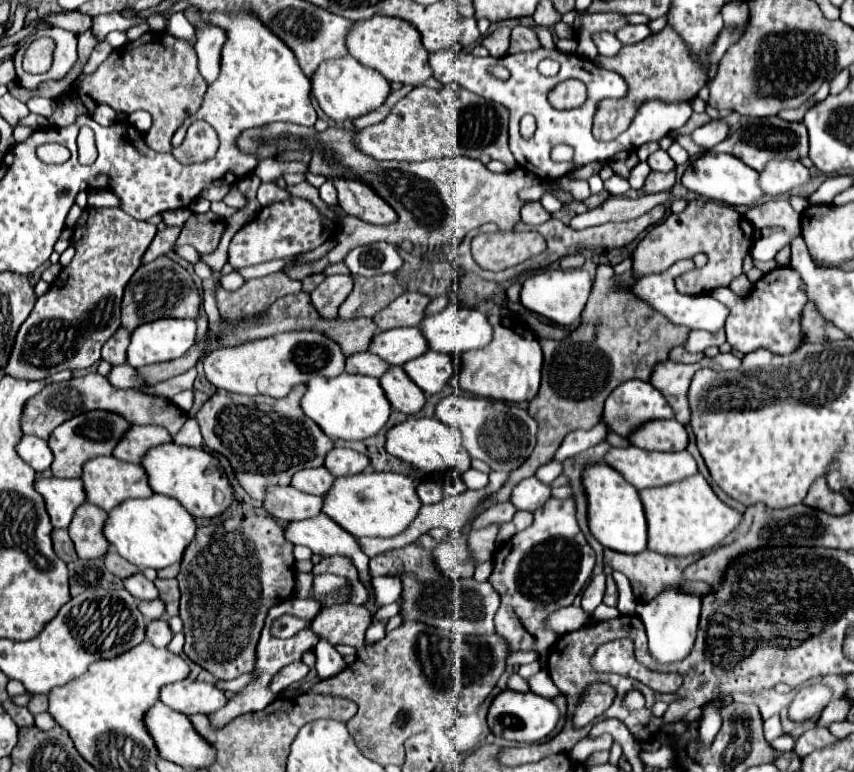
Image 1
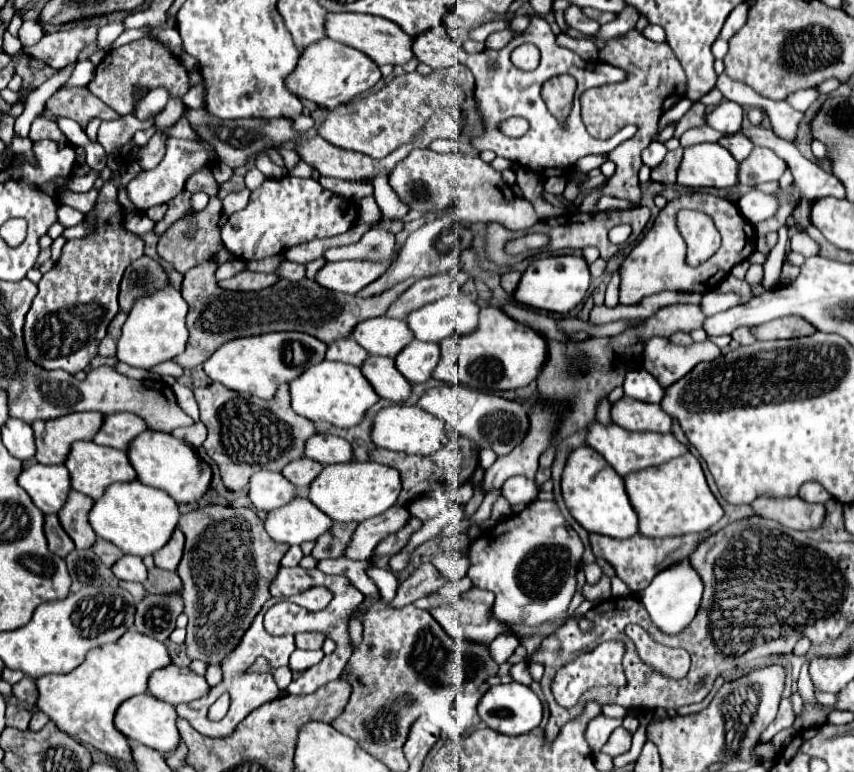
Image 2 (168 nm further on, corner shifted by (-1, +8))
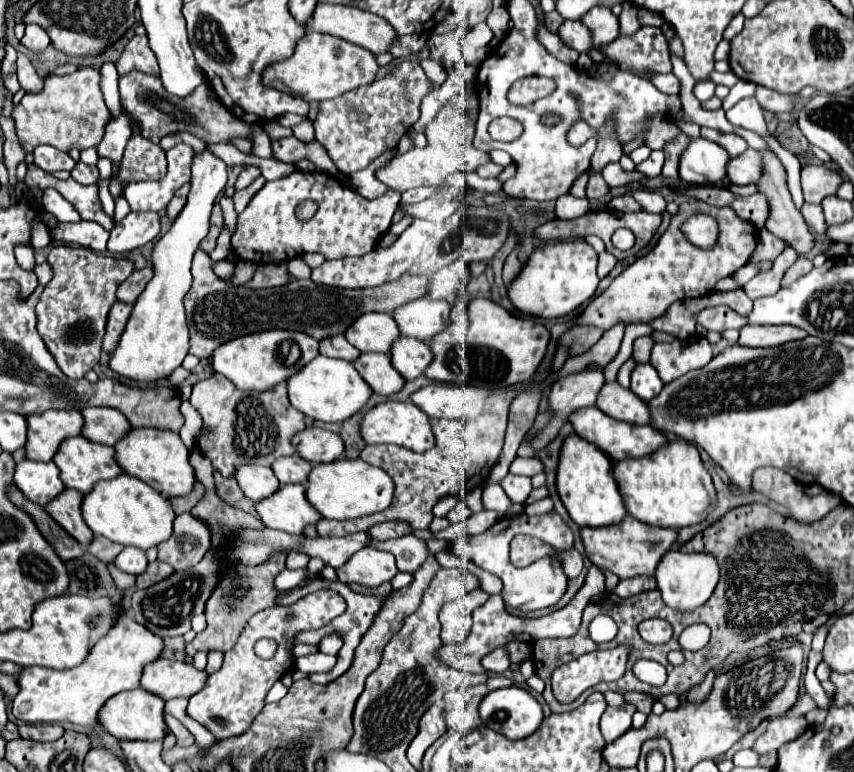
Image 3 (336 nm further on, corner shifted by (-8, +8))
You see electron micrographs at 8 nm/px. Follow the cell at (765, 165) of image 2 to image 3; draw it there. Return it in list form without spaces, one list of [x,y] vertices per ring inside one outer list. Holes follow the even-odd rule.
[[[747,149],[739,157],[727,163],[727,179],[733,185],[757,183],[761,175],[761,155],[755,149]]]

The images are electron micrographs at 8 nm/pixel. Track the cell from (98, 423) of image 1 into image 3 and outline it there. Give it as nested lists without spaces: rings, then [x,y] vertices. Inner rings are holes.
[[[51,409],[27,417],[25,455],[31,461],[51,461],[59,443],[67,437],[81,435],[83,417],[75,409]]]

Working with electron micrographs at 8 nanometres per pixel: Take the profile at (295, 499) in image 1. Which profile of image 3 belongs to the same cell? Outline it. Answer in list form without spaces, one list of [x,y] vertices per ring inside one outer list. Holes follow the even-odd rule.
[[[241,465],[235,469],[235,479],[243,491],[245,497],[251,501],[259,501],[263,497],[269,497],[279,489],[279,481],[273,475],[271,467],[261,465]]]

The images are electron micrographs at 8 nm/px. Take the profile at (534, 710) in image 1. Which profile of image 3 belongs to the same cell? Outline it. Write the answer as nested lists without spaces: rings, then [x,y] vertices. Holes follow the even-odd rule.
[[[511,685],[487,693],[479,705],[479,717],[485,727],[509,739],[525,739],[541,725],[543,709],[527,689]]]

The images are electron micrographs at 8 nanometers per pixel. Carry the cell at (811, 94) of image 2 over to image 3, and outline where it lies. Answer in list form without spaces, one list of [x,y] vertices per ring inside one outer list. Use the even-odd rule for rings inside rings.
[[[739,81],[737,85],[731,87],[729,95],[723,99],[723,109],[731,109],[737,101],[741,101],[743,97],[753,97],[755,95],[755,83],[745,83],[745,81]]]

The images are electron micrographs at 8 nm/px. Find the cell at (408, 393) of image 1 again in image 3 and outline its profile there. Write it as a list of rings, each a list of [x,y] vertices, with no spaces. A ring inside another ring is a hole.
[[[361,353],[353,365],[365,383],[383,397],[397,393],[405,385],[405,379],[395,371],[389,355],[385,353]]]

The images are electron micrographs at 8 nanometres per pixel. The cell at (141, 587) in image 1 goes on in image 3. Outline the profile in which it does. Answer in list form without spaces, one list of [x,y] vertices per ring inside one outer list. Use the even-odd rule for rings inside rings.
[[[125,547],[125,549],[117,555],[115,565],[117,565],[121,571],[125,571],[125,573],[141,575],[141,573],[147,569],[147,557],[145,557],[145,551],[135,549],[135,547]]]

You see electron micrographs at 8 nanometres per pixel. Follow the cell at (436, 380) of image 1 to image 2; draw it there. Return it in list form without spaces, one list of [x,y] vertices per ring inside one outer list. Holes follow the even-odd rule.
[[[416,339],[396,355],[396,367],[410,383],[428,381],[438,361],[440,361],[438,345],[416,341]]]

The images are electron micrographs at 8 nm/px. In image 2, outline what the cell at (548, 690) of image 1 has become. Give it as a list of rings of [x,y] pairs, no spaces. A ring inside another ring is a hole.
[[[522,661],[522,663],[518,663],[518,665],[512,665],[510,675],[514,677],[516,683],[522,683],[522,685],[532,685],[532,683],[534,683],[534,679],[532,679],[532,675],[530,675],[530,669],[528,669],[528,663],[526,663],[526,661]]]

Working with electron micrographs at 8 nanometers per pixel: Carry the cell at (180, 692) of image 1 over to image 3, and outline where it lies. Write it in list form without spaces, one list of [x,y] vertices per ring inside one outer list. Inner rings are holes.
[[[157,659],[143,669],[141,687],[159,695],[161,699],[191,697],[205,687],[207,673],[183,661]]]

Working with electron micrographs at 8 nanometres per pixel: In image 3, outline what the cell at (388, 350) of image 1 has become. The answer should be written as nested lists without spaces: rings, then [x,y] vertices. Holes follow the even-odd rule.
[[[365,313],[357,317],[355,323],[345,331],[345,339],[357,347],[361,353],[379,351],[389,353],[393,341],[399,337],[397,323],[391,315],[383,313]]]

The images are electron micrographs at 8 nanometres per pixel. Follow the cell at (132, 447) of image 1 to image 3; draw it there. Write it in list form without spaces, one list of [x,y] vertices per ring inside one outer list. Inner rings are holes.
[[[85,407],[81,411],[81,415],[83,415],[83,437],[91,439],[95,443],[115,445],[129,429],[129,421],[123,419],[123,413],[119,413],[117,409],[111,409],[111,407]]]

